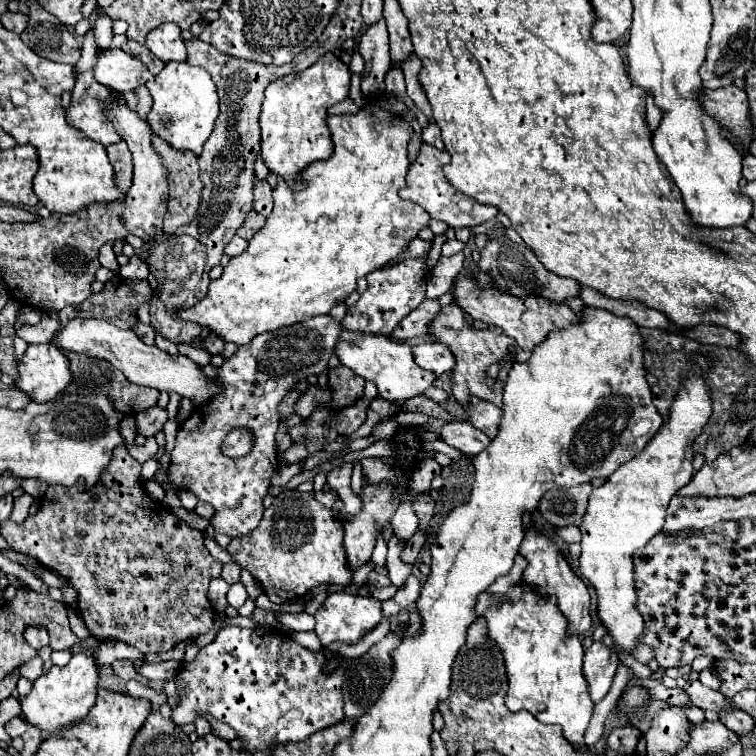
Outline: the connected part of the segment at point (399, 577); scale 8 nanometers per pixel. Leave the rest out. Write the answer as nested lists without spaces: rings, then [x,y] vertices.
[[[395,535],[387,541],[389,553],[387,553],[387,571],[389,571],[389,579],[393,585],[401,587],[405,583],[405,579],[411,575],[411,567],[407,563],[401,561],[401,549],[403,549],[403,541],[397,539]]]

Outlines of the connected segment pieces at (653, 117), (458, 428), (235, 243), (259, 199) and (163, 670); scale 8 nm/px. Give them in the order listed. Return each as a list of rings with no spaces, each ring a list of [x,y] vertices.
[[[647,97],[647,99],[649,99],[649,101],[647,101],[647,109],[645,109],[645,121],[647,121],[649,129],[655,131],[655,129],[659,127],[659,123],[661,123],[663,111],[659,111],[659,107],[653,105],[653,97]]]
[[[468,421],[445,423],[441,428],[440,438],[471,457],[483,451],[491,443],[491,439],[483,431],[475,429]]]
[[[235,235],[229,243],[227,243],[227,247],[225,247],[225,253],[229,255],[229,257],[235,257],[235,255],[239,255],[239,253],[243,253],[247,249],[247,241],[243,239],[243,237],[239,237],[239,235]]]
[[[255,179],[255,205],[251,207],[259,215],[269,215],[273,209],[273,197],[271,197],[271,185],[267,181]]]
[[[173,660],[156,663],[144,663],[138,672],[150,680],[170,680],[174,679],[181,668],[181,663]]]

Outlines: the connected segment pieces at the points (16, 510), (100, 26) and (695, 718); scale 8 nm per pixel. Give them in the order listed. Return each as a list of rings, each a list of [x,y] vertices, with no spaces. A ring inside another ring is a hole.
[[[23,493],[21,497],[17,497],[13,505],[10,519],[16,523],[21,523],[23,519],[27,519],[27,515],[29,515],[29,507],[31,507],[33,501],[35,501],[35,499],[33,499],[31,495],[27,495],[27,493]]]
[[[101,13],[101,15],[97,17],[97,21],[95,21],[95,41],[97,41],[97,45],[99,45],[101,49],[105,49],[105,47],[109,47],[111,39],[113,39],[111,21],[109,21],[109,17],[107,17],[105,13]]]
[[[694,705],[682,706],[687,718],[693,724],[701,723],[705,720],[704,711]]]

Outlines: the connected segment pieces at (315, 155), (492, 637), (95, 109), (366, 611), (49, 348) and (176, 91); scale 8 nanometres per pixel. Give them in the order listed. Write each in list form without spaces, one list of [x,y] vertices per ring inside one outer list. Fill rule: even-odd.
[[[327,53],[309,69],[295,75],[287,75],[267,85],[259,115],[261,153],[267,167],[279,177],[283,177],[295,191],[303,187],[303,183],[295,181],[297,173],[301,173],[307,165],[311,165],[317,159],[331,157],[333,145],[331,131],[327,129],[329,117],[327,109],[347,99],[349,83],[351,83],[349,67],[333,53]]]
[[[521,581],[521,587],[523,593],[517,603],[505,599],[501,601],[501,607],[487,609],[483,613],[487,621],[487,639],[499,645],[505,659],[507,681],[509,681],[505,703],[513,711],[519,709],[531,711],[541,723],[561,725],[565,739],[581,747],[583,733],[593,713],[593,701],[587,693],[587,679],[583,677],[583,645],[579,637],[567,637],[567,621],[563,621],[563,613],[555,609],[555,597],[539,597],[539,593],[535,593],[535,589],[531,589],[525,581]]]
[[[93,71],[79,73],[73,89],[71,105],[65,109],[65,119],[69,125],[83,131],[89,139],[105,147],[121,141],[113,123],[103,113],[105,107],[103,99],[107,99],[109,93],[111,91],[105,85],[99,85],[95,81]]]
[[[335,591],[329,593],[319,611],[315,613],[317,625],[315,633],[321,641],[323,647],[327,647],[333,641],[343,641],[343,643],[357,643],[365,633],[375,629],[381,621],[381,601],[373,597],[363,597],[363,595],[349,595],[345,591]]]
[[[29,345],[19,363],[19,379],[15,387],[27,393],[33,401],[47,403],[71,383],[67,363],[65,355],[53,345]]]
[[[171,61],[155,79],[147,81],[145,85],[153,97],[153,107],[147,115],[153,133],[169,143],[175,151],[191,151],[199,155],[219,115],[219,99],[211,75],[205,69],[189,63]]]

